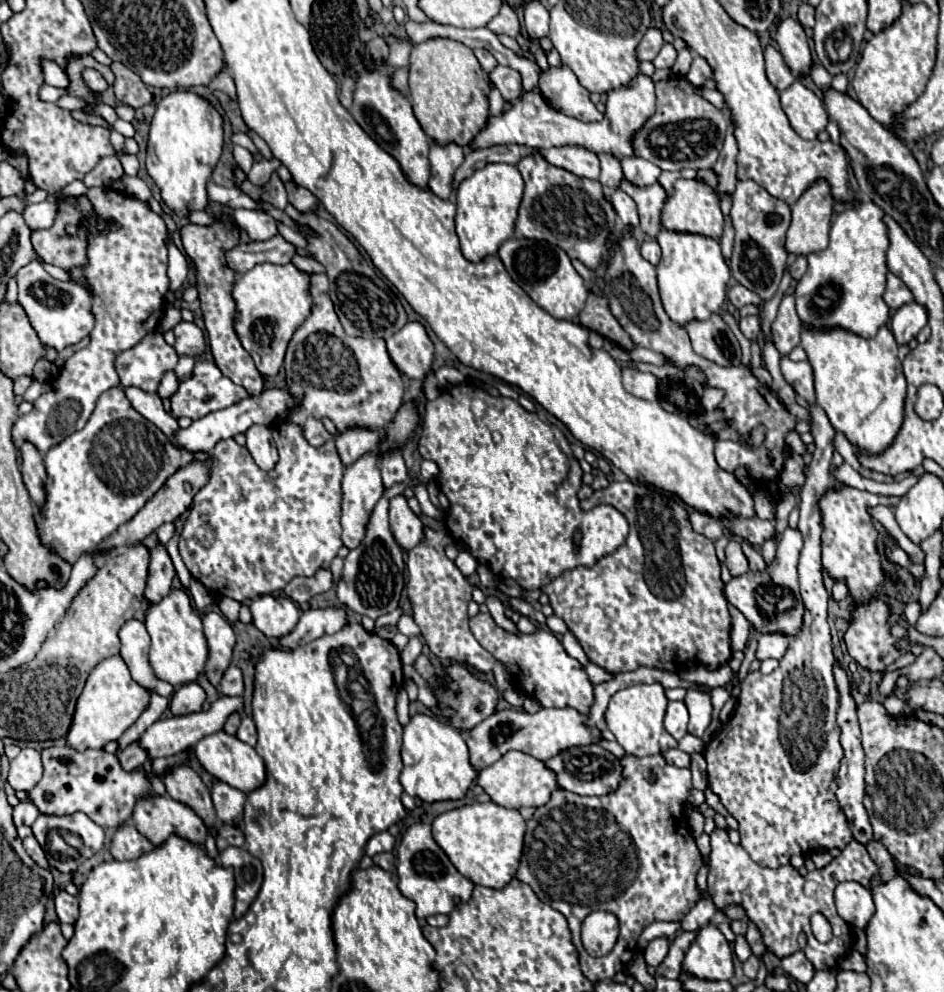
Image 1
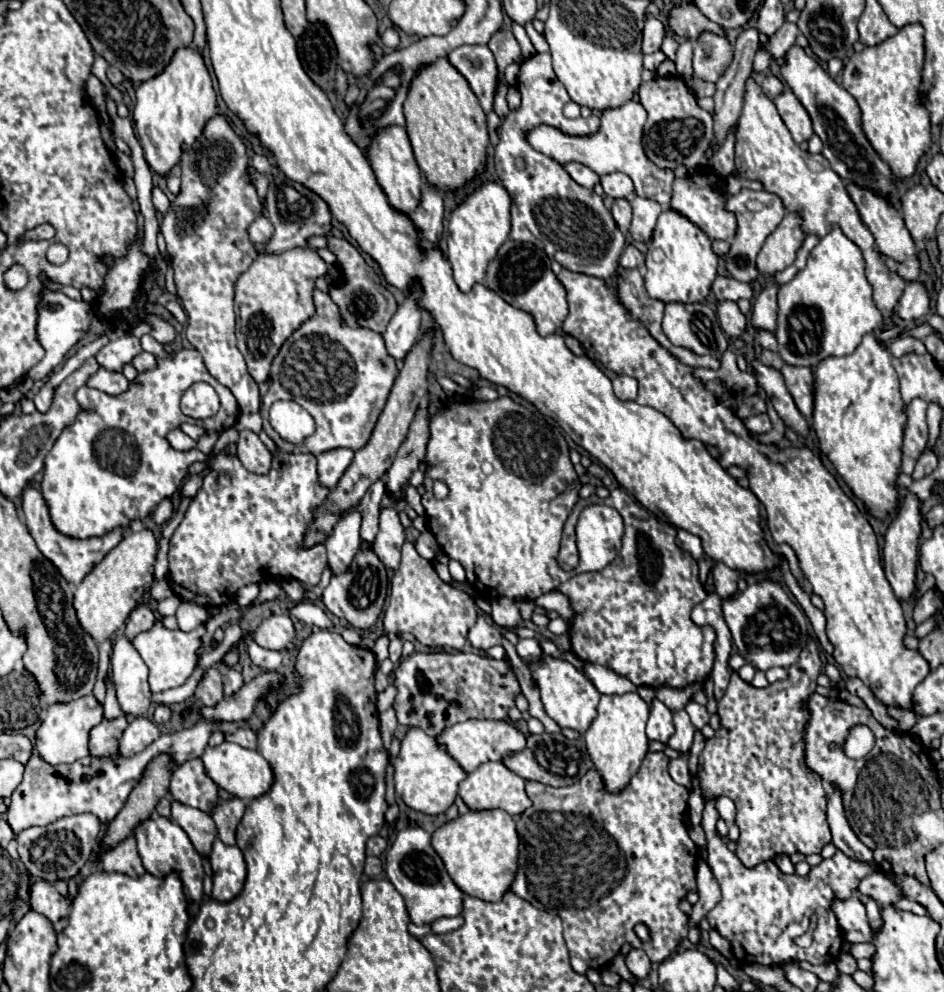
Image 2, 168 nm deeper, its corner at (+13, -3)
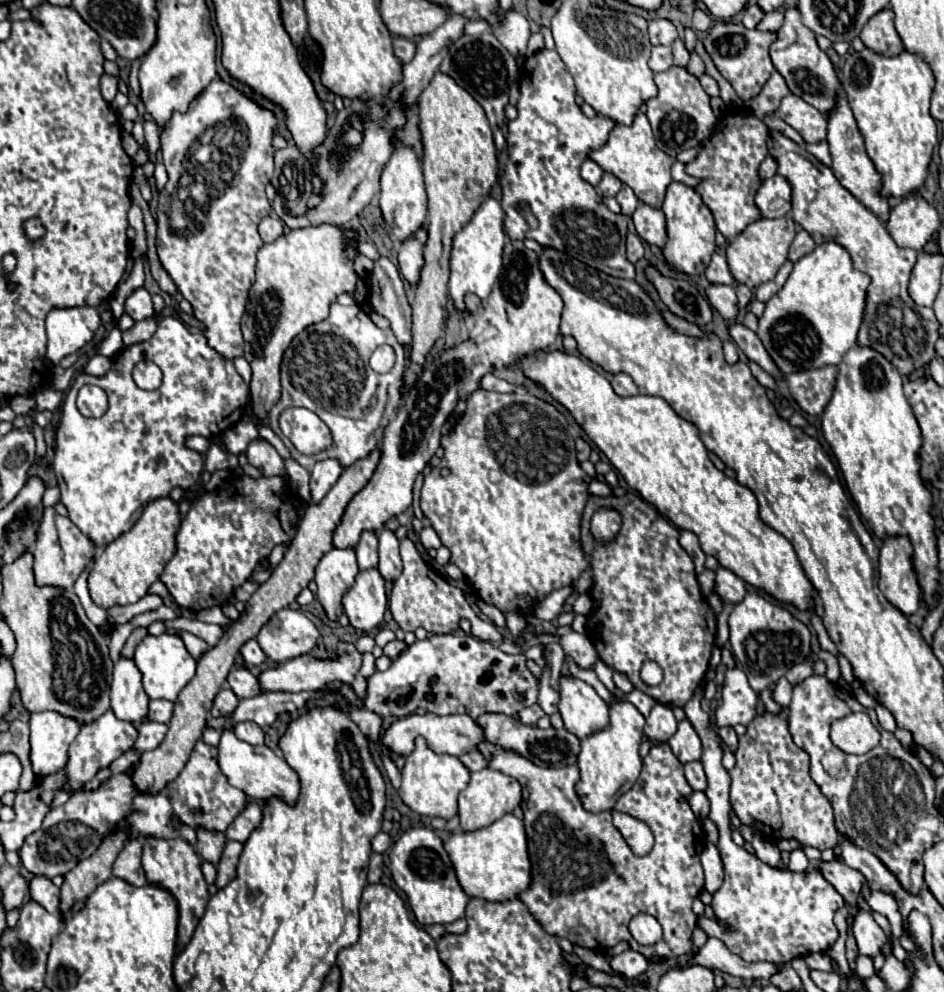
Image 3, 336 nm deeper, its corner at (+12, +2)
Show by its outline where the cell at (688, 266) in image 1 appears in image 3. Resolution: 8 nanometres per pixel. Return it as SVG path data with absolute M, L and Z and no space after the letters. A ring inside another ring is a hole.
M673 181L665 193L663 213L667 217L667 237L669 237L663 249L665 259L671 265L675 265L675 269L681 273L703 275L711 261L711 255L715 253L715 233L717 233L709 207L705 207L705 203L701 201L701 197L693 187Z

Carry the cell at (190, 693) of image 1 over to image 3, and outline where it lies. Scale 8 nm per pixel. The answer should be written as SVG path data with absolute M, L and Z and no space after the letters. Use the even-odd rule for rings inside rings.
M153 699L149 703L149 713L147 719L149 721L157 721L157 723L169 723L173 713L173 703L165 701L165 699Z

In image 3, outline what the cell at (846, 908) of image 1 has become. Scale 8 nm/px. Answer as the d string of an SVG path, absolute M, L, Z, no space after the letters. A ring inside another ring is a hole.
M863 909L853 921L853 937L857 941L859 955L867 955L867 957L877 957L887 943L885 931L875 923L873 915Z

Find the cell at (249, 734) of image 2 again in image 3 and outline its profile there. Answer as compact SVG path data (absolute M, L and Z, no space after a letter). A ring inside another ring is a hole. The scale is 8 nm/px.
M237 723L233 731L241 741L247 741L251 745L263 745L263 729L257 723Z

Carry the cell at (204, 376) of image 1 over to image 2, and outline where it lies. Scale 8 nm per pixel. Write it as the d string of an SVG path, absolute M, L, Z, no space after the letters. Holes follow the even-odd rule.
M194 348L174 352L172 360L158 358L158 366L150 372L138 374L136 382L132 382L128 392L122 396L110 396L96 388L82 386L76 392L76 400L78 400L82 412L78 414L76 422L60 434L54 448L48 452L48 456L44 460L42 482L40 482L40 492L46 500L54 528L60 534L70 536L70 538L104 536L112 528L128 524L130 520L144 520L158 506L160 500L164 500L166 496L172 496L174 492L180 490L182 482L188 476L188 466L192 462L204 460L204 454L200 450L188 450L188 452L174 450L168 444L166 434L170 430L178 428L182 422L192 422L192 424L198 424L204 428L226 430L236 424L236 418L240 414L232 392L208 374L200 352ZM194 382L208 382L220 396L220 410L206 420L194 420L180 412L180 398L182 398L184 390L190 388Z

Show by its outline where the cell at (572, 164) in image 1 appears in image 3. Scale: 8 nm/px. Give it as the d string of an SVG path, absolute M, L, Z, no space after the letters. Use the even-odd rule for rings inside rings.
M587 159L587 161L581 165L581 177L583 177L585 181L589 181L593 187L597 187L599 181L601 181L601 177L603 177L603 169L601 169L595 161Z

